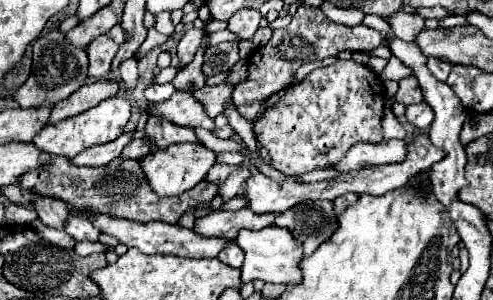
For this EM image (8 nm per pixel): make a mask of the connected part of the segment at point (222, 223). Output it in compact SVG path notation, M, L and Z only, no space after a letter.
M249 208L237 210L237 212L213 212L195 224L195 232L201 236L219 236L219 238L229 238L235 240L241 228L249 230L259 230L265 226L273 226L277 214L267 212L267 214L255 214Z

